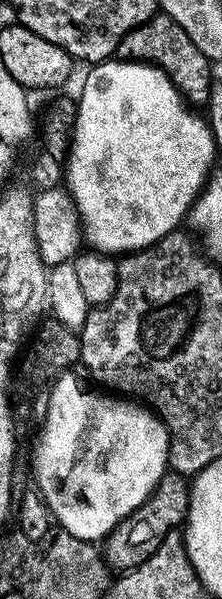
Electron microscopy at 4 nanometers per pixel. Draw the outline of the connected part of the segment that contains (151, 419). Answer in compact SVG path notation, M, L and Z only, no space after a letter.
M70 372L58 378L52 387L51 393L48 395L48 398L50 397L49 411L45 414L45 427L42 428L41 439L38 440L37 447L33 450L33 474L37 477L36 489L48 506L49 513L55 519L56 525L60 529L71 532L71 536L75 536L79 540L97 544L108 538L109 533L124 518L131 517L147 499L157 493L157 486L165 478L169 470L169 429L165 427L165 423L152 410L146 408L144 405L138 404L133 400L125 401L120 397L110 396L105 392L97 395L96 392L98 393L98 391L96 389L93 389L94 391L88 390L75 375L76 373Z

